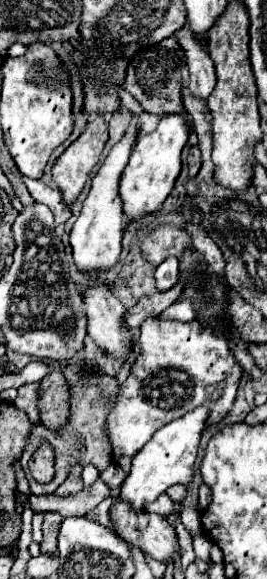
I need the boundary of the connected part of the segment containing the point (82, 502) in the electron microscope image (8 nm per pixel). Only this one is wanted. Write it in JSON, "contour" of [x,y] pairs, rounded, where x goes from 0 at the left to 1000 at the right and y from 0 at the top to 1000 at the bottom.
{"contour":[[[367,827],[330,848],[300,848],[262,858],[217,858],[217,855],[172,855],[135,858],[112,855],[112,876],[120,883],[210,883],[232,893],[247,889],[322,889],[337,879],[352,879],[397,855],[442,858],[442,845],[412,848],[382,827]]]}

